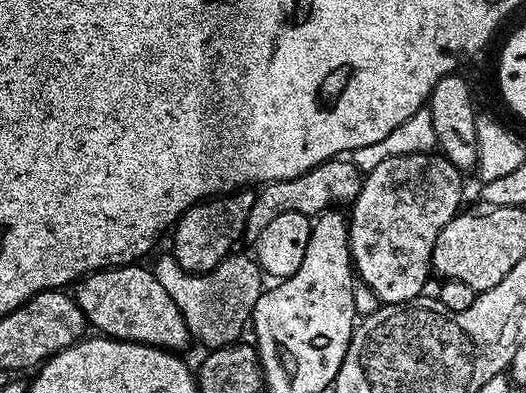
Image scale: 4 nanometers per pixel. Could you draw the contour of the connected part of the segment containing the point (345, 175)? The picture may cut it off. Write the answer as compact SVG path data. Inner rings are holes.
M332 159L293 179L268 181L255 193L255 202L249 211L247 220L246 240L251 243L255 242L261 235L261 231L265 231L265 227L269 227L269 223L273 219L277 219L277 215L300 213L314 219L320 213L326 213L336 207L343 207L339 205L345 204L344 206L346 206L348 203L354 202L363 186L363 179L364 174L359 172L354 160Z

